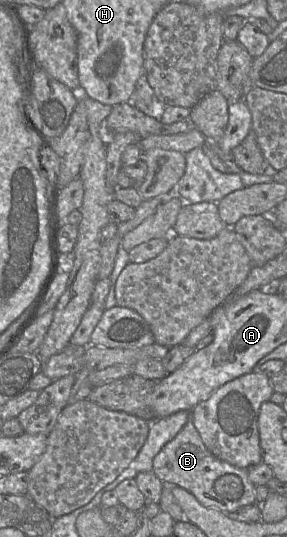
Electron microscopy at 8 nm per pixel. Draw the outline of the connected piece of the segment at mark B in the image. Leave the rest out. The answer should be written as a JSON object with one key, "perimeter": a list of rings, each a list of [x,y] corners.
{"perimeter":[[[191,420],[155,456],[152,472],[163,484],[181,487],[194,495],[203,506],[224,513],[257,502],[256,486],[249,480],[247,469],[237,468],[215,457],[205,446]]]}

